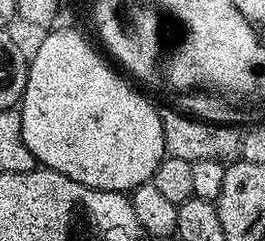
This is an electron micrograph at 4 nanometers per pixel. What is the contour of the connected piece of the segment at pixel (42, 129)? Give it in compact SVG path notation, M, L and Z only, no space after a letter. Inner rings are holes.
M56 30L53 34L48 34L41 40L40 47L36 50L36 55L31 55L28 63L26 88L24 89L23 99L18 106L20 119L22 120L22 140L26 140L26 148L30 148L30 152L34 152L37 163L39 163L41 167L58 172L70 180L78 180L78 184L86 184L90 188L131 192L135 190L136 187L141 186L142 183L150 182L155 170L159 168L160 162L166 157L163 125L160 123L161 111L152 107L151 104L131 86L130 83L132 82L129 81L127 77L124 77L125 79L119 78L119 76L104 63L105 55L101 53L100 50L99 52L76 30Z

